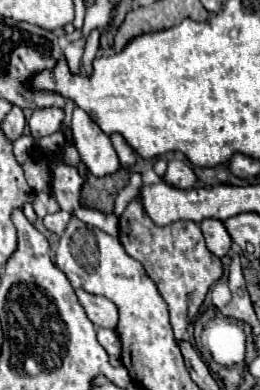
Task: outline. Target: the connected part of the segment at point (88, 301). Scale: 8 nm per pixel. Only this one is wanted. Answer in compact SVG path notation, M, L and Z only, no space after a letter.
M80 288L74 290L74 294L78 296L78 302L82 304L82 308L86 310L86 316L90 318L90 322L94 326L100 326L100 328L116 328L116 322L118 322L118 308L102 298L102 296L94 296L94 294L88 294Z

